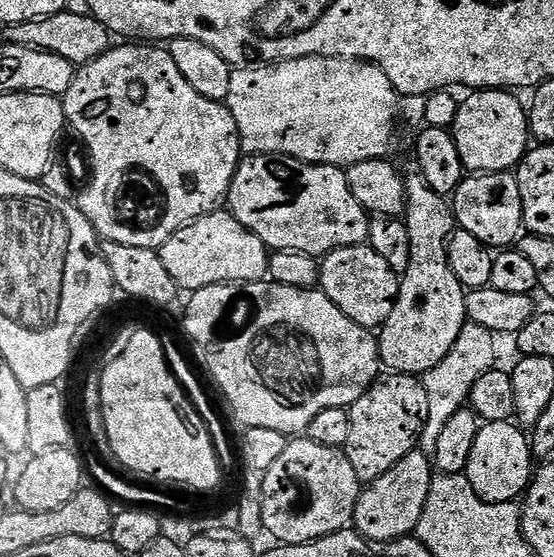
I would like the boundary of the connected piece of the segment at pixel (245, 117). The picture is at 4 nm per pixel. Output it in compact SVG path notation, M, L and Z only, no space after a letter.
M301 57L291 61L275 61L235 68L232 72L232 83L228 83L228 95L224 102L232 111L232 119L236 119L243 154L281 155L294 157L297 161L305 161L307 165L337 165L339 167L349 167L356 163L377 161L391 156L390 148L394 145L394 120L397 119L398 112L402 109L401 103L403 104L400 95L392 87L388 75L380 71L380 67L370 64L369 61L353 61L350 57Z

